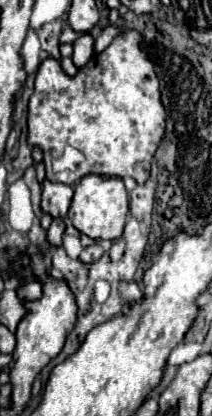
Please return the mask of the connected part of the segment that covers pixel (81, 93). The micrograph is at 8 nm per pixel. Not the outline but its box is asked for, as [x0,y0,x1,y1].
[28,31,166,185]

